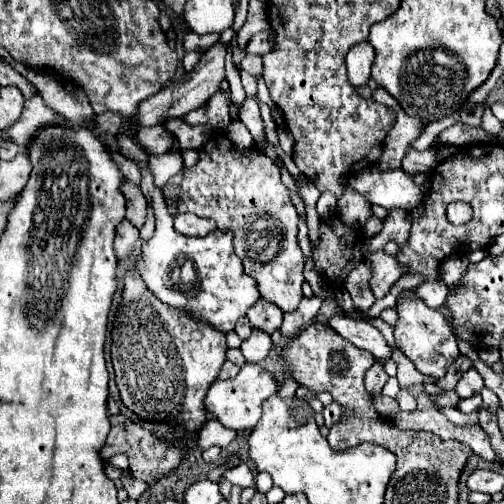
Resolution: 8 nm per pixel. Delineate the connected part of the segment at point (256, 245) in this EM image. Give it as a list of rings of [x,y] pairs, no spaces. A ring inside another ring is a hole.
[[[210,140],[200,150],[200,160],[192,168],[184,168],[184,180],[180,184],[178,212],[194,212],[200,218],[212,218],[220,230],[234,232],[234,248],[240,256],[246,272],[256,278],[264,300],[276,304],[282,312],[294,312],[300,304],[304,284],[304,254],[296,242],[298,214],[290,202],[288,188],[280,180],[280,170],[270,156],[248,148],[240,150],[230,140]]]

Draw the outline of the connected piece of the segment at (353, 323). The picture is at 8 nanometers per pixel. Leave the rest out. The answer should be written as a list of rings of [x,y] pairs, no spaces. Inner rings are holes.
[[[334,316],[328,322],[328,326],[334,328],[336,332],[340,332],[340,336],[344,336],[348,342],[356,344],[358,348],[372,352],[376,360],[384,360],[384,362],[392,360],[392,348],[384,340],[380,330],[374,328],[372,324],[362,322],[362,320],[354,320],[348,316]]]

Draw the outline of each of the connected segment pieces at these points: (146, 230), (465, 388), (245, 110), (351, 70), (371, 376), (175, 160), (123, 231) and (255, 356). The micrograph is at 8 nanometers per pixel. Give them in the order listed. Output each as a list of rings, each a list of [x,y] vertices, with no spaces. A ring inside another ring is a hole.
[[[148,203],[148,214],[146,218],[146,222],[139,229],[139,234],[143,242],[149,240],[155,231],[155,217],[153,208],[150,203]]]
[[[470,368],[470,370],[462,376],[462,380],[458,382],[456,392],[458,392],[460,398],[468,398],[468,396],[472,396],[472,394],[478,394],[482,386],[484,386],[482,376],[478,374],[476,368]]]
[[[246,98],[240,110],[240,120],[246,124],[246,128],[252,132],[252,138],[256,140],[258,146],[266,146],[264,142],[264,124],[262,124],[262,116],[260,116],[260,106],[256,98]]]
[[[360,42],[356,44],[348,56],[346,56],[346,66],[348,66],[348,80],[350,84],[358,90],[360,86],[366,86],[370,80],[370,66],[374,60],[374,48],[370,42]]]
[[[374,362],[374,364],[368,368],[366,378],[364,378],[366,390],[368,390],[372,396],[380,396],[380,392],[382,392],[382,388],[384,388],[384,384],[388,382],[388,378],[390,378],[390,376],[384,372],[384,366],[382,366],[380,362]]]
[[[180,150],[162,154],[162,156],[150,156],[148,162],[154,184],[160,189],[174,174],[178,174],[184,168],[184,160],[182,160]]]
[[[124,220],[116,230],[114,250],[116,250],[116,256],[120,262],[130,262],[140,252],[138,230],[128,220]]]
[[[252,330],[250,338],[242,342],[240,346],[246,362],[262,362],[268,358],[270,350],[272,350],[272,342],[270,342],[270,336],[262,330]]]

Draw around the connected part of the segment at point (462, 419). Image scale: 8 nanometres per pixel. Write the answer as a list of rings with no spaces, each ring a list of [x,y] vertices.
[[[442,408],[442,412],[446,414],[446,416],[450,416],[450,420],[454,420],[454,424],[458,424],[458,426],[468,426],[468,424],[476,424],[476,426],[480,426],[480,418],[476,416],[476,412],[470,412],[470,414],[462,414],[462,412],[458,412],[456,408]]]

